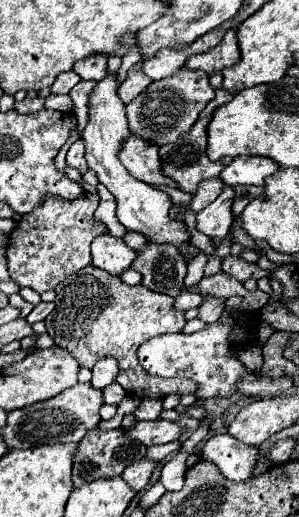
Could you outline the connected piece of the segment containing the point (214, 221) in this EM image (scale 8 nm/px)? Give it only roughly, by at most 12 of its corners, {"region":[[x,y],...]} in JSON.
{"region":[[235,190],[223,192],[197,214],[197,228],[223,240],[233,222]]}

